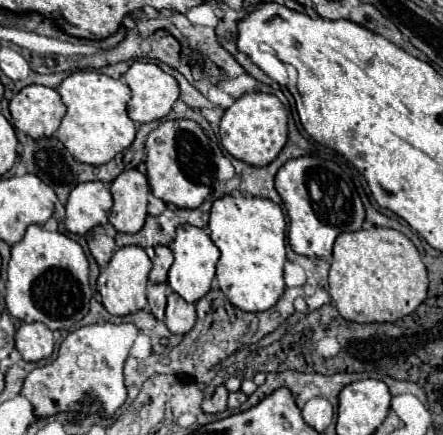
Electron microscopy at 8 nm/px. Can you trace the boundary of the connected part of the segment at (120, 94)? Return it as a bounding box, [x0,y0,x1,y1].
[55,71,137,165]

